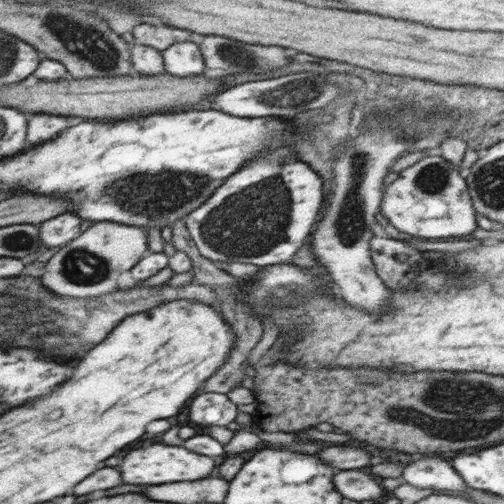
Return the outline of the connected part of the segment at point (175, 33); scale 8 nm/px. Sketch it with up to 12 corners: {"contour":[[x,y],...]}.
{"contour":[[142,23],[134,28],[139,44],[162,52],[191,40],[192,31]]}

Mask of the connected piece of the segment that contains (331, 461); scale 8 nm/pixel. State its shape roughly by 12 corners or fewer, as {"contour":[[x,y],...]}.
{"contour":[[327,445],[316,457],[338,470],[369,465],[366,447]]}

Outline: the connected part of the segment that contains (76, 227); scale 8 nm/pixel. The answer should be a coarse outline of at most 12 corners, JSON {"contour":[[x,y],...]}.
{"contour":[[71,211],[37,225],[46,249],[81,235],[82,219]]}

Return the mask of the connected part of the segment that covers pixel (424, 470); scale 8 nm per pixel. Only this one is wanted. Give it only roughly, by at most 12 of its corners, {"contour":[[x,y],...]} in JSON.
{"contour":[[440,456],[404,465],[406,484],[461,494],[469,486]]}

